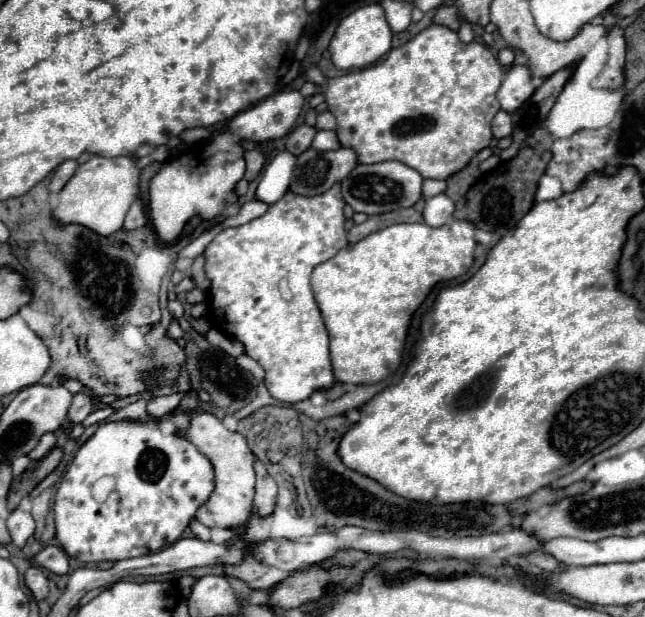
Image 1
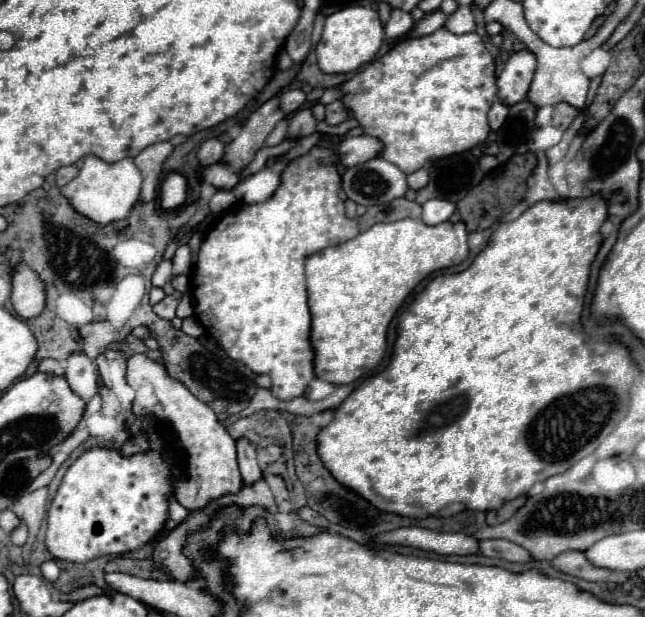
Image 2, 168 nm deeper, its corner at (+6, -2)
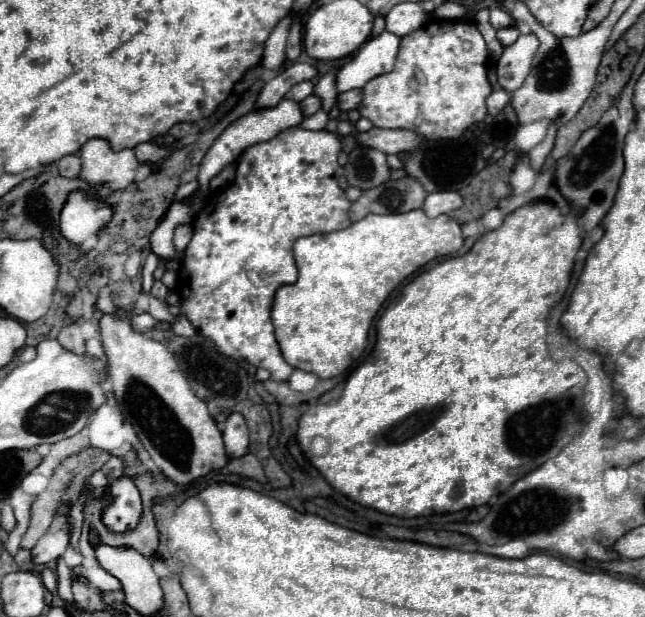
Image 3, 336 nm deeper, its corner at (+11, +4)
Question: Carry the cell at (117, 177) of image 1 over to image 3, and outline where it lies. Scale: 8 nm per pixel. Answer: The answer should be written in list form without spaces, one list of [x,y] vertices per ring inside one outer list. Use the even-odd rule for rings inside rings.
[[[89,139],[81,147],[81,179],[91,185],[103,185],[107,191],[119,191],[133,183],[139,161],[131,149],[113,151],[105,139]]]

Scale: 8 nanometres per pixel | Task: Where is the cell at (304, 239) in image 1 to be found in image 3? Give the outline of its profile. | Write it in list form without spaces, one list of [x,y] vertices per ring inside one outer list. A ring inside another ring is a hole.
[[[291,127],[281,131],[277,137],[265,141],[265,143],[257,143],[247,147],[239,161],[237,161],[237,171],[235,171],[235,181],[231,187],[227,187],[225,191],[217,193],[195,217],[193,223],[193,237],[189,241],[189,245],[183,251],[183,259],[181,259],[181,267],[177,271],[177,287],[175,293],[181,299],[181,313],[185,311],[185,317],[191,321],[191,325],[195,327],[195,331],[199,331],[203,337],[211,339],[217,349],[223,355],[229,355],[233,359],[243,359],[255,367],[263,367],[271,373],[271,379],[275,381],[287,381],[287,377],[293,373],[293,367],[289,367],[281,355],[281,349],[277,347],[277,339],[273,335],[273,323],[271,323],[271,315],[269,315],[269,307],[273,305],[273,295],[277,291],[277,287],[281,287],[281,283],[293,283],[293,279],[297,279],[297,267],[293,267],[293,243],[299,237],[305,235],[315,235],[315,233],[329,233],[329,231],[339,231],[341,227],[349,227],[349,207],[351,201],[345,197],[345,191],[339,187],[339,177],[343,175],[343,167],[337,163],[337,155],[341,151],[341,141],[337,139],[335,133],[329,131],[309,131],[303,127]]]

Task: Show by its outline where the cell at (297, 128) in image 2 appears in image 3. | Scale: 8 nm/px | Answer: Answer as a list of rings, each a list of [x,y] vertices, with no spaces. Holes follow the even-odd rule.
[[[309,95],[307,99],[303,99],[303,101],[301,101],[301,111],[303,111],[303,115],[305,115],[305,117],[309,117],[309,115],[317,113],[319,109],[321,109],[321,99],[319,99],[317,95]]]

